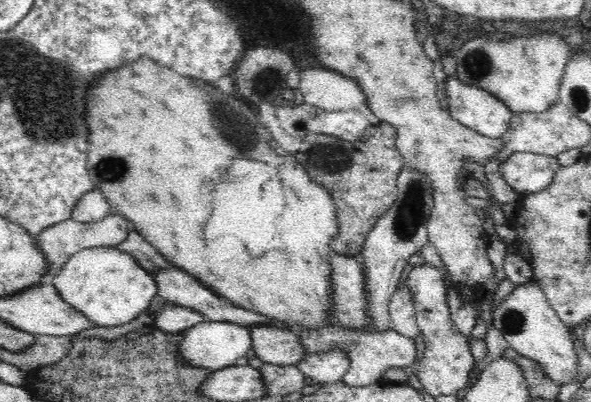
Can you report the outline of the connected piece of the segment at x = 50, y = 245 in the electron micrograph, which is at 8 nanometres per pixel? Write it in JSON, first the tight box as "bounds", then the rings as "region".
{"bounds":[34,213,134,277],"region":[[[109,213],[109,216],[97,222],[81,223],[73,219],[64,220],[52,227],[45,228],[44,231],[37,234],[34,240],[36,246],[43,251],[47,263],[49,263],[47,274],[52,277],[59,272],[72,254],[88,248],[117,246],[117,244],[127,240],[131,228],[134,228],[134,224],[130,220],[127,220],[124,216]]]}

